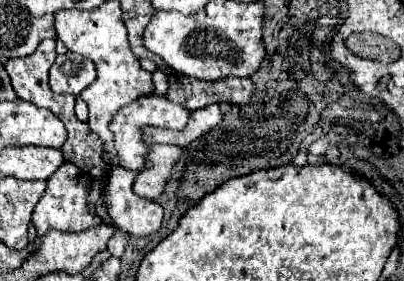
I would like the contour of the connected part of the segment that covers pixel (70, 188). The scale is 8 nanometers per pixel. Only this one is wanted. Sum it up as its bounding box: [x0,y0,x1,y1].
[32,161,102,249]

